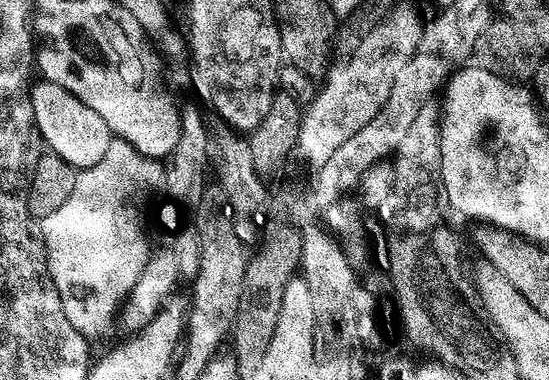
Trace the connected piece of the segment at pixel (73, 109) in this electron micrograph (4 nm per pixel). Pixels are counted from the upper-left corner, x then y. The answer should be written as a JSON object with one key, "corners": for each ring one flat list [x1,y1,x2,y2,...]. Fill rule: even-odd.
{"corners":[[36,81,31,84,30,90,36,128,40,131,43,146,51,154,62,157,62,161,66,161,71,167,83,169,98,165,98,161,102,161,105,156,110,140,106,121,102,121,102,117,98,117,98,113,90,109,88,102,78,101,78,97,62,89,62,85]]}

